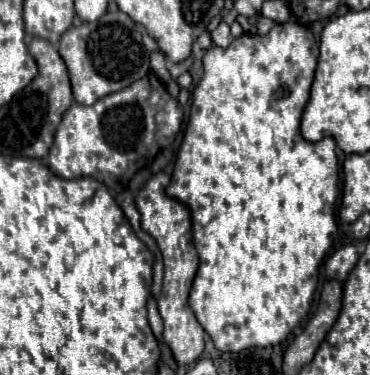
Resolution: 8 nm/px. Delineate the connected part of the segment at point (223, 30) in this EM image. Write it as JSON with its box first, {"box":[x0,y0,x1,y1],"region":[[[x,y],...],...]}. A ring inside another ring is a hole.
{"box":[212,22,232,48],"region":[[[220,22],[218,28],[212,32],[212,42],[220,48],[226,48],[232,42],[232,34],[230,34],[230,26],[226,22]]]}

